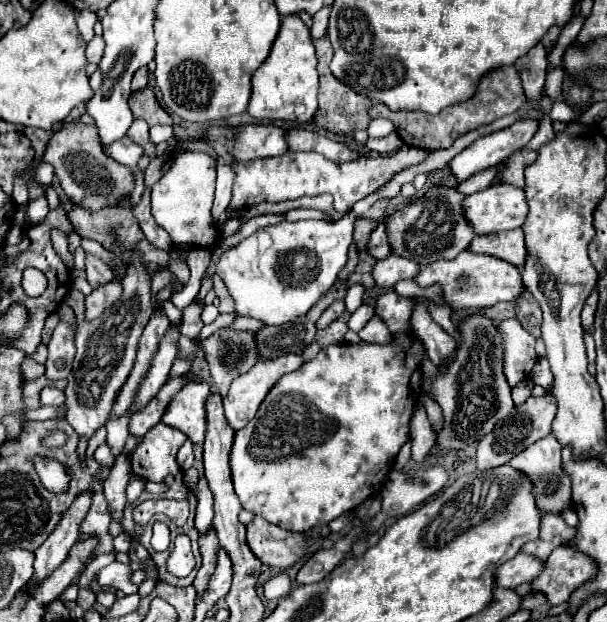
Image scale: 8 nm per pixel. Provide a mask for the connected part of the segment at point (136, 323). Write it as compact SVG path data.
M134 255L134 261L132 265L128 265L128 273L120 283L124 287L122 297L112 307L108 307L108 311L104 311L100 319L80 319L76 329L76 359L72 373L68 375L68 387L64 389L68 407L66 421L74 427L78 437L84 439L92 439L92 435L108 421L112 403L116 403L120 387L132 373L136 347L152 313L150 279L138 255Z

